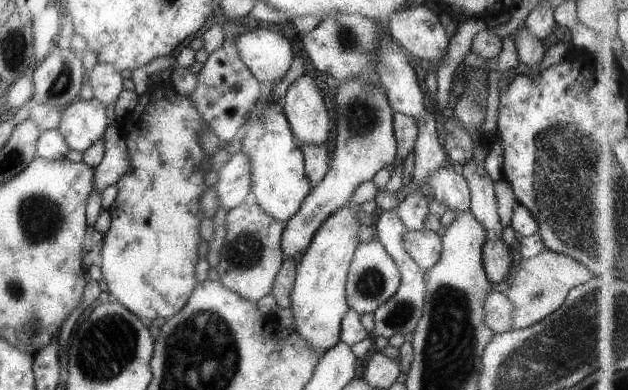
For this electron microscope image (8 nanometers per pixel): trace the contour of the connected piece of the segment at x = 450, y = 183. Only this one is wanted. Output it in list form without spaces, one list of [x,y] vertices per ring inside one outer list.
[[[440,168],[431,174],[421,190],[430,199],[443,202],[451,211],[464,212],[470,206],[470,193],[464,177],[449,169]]]

